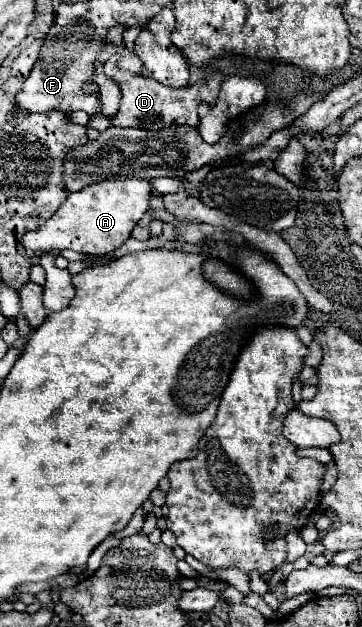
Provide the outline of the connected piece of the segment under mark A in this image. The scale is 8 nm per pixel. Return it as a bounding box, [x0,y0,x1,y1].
[21,178,151,256]

